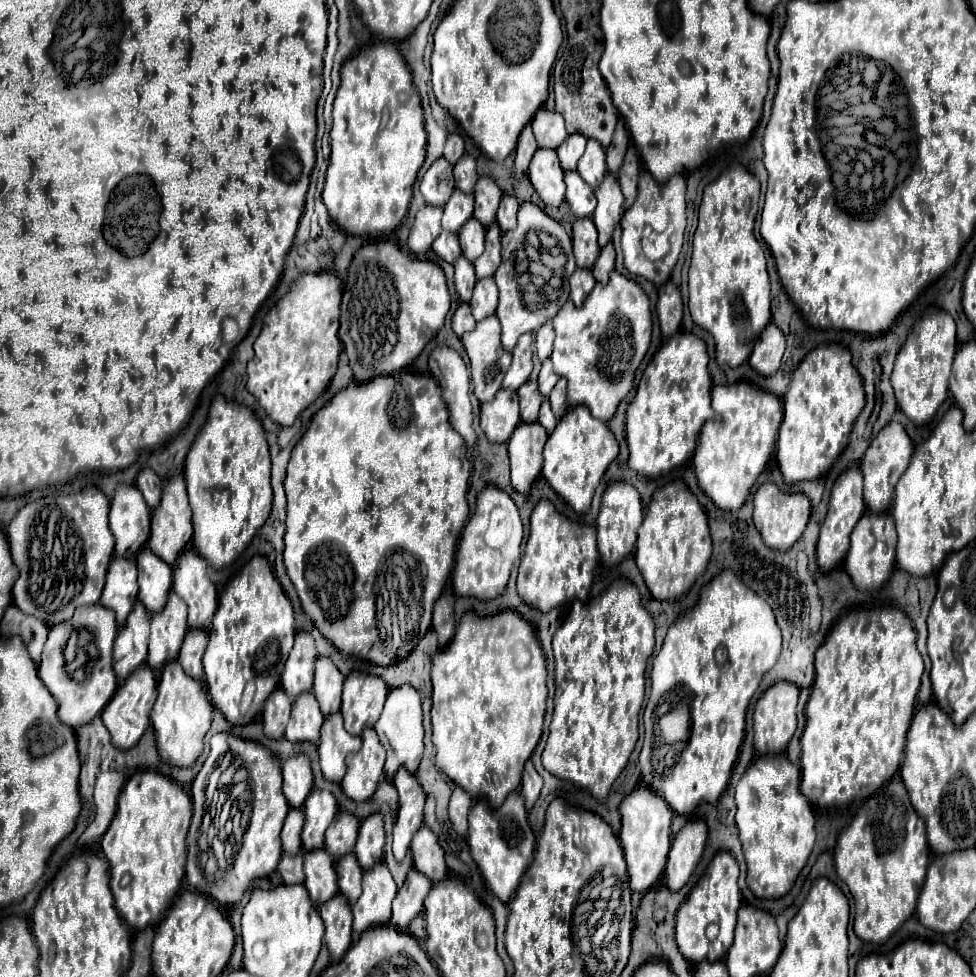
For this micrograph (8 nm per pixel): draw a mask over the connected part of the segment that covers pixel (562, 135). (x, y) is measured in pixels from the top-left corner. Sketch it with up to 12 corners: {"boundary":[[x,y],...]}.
{"boundary":[[537,110],[531,126],[541,148],[559,148],[569,136],[563,116]]}

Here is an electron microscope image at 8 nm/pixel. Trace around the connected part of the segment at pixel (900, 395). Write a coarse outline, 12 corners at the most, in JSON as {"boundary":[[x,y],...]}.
{"boundary":[[931,308],[891,374],[897,404],[927,424],[947,398],[955,320]]}

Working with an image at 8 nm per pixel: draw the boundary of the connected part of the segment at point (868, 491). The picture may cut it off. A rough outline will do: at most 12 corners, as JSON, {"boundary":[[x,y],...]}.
{"boundary":[[887,424],[863,460],[869,512],[889,510],[913,454],[905,428]]}

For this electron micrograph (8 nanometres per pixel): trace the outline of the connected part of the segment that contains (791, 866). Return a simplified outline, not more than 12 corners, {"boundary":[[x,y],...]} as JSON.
{"boundary":[[785,754],[737,784],[735,822],[757,898],[785,896],[815,818]]}

